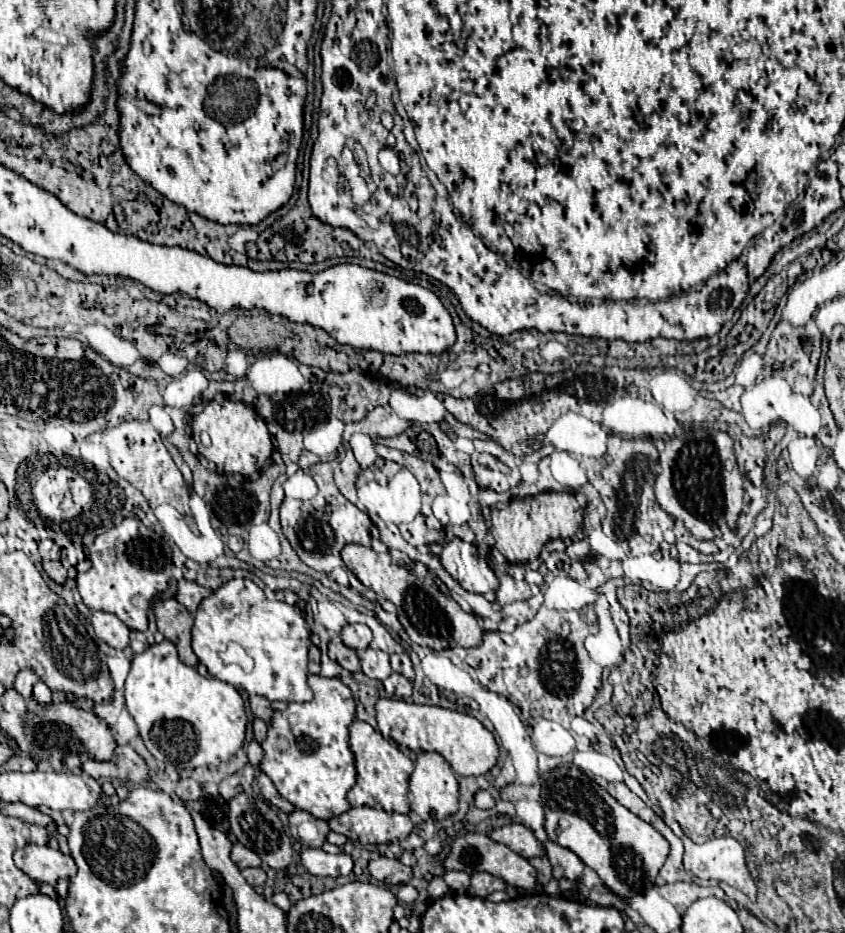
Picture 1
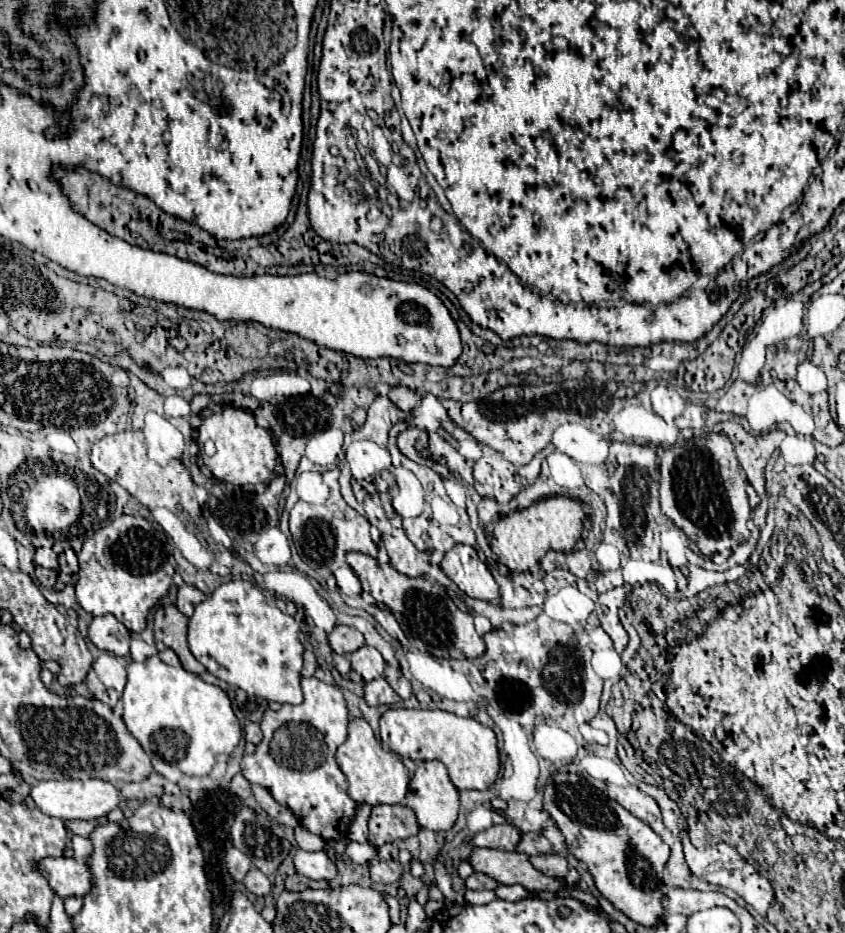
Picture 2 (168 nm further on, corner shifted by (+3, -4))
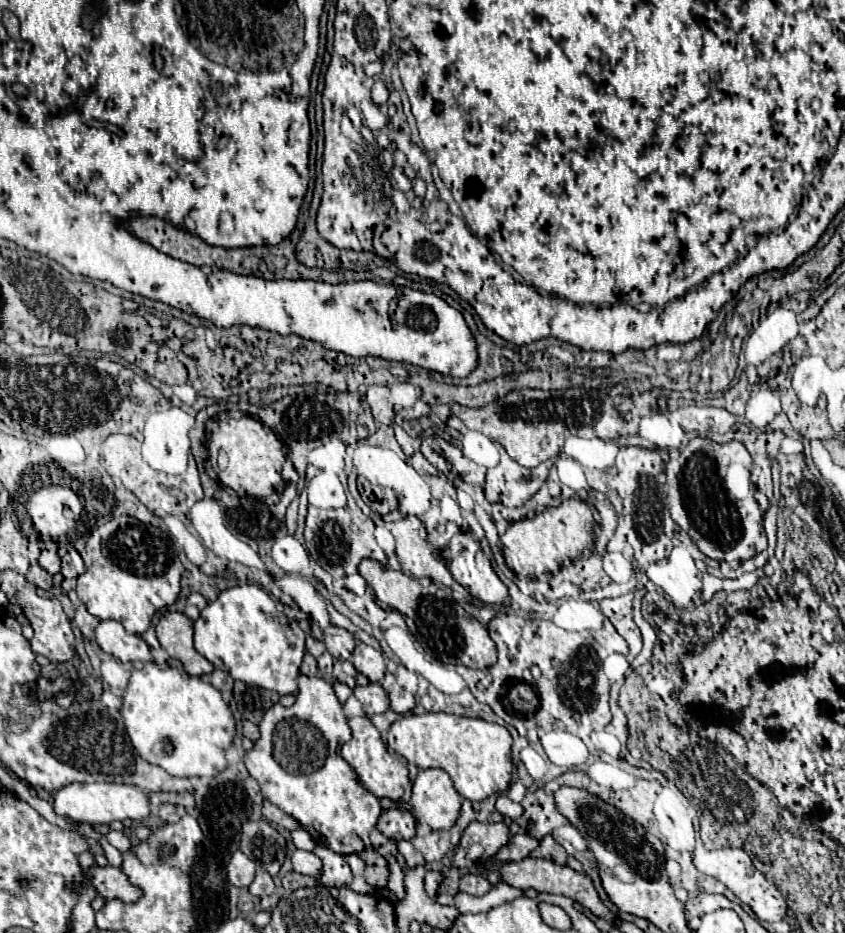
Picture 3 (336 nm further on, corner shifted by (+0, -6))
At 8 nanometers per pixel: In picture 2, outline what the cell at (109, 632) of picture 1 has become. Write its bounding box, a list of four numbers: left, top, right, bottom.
[89,615,129,655]

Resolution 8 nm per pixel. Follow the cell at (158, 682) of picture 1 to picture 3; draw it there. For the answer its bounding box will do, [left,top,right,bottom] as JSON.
[122,658,236,777]

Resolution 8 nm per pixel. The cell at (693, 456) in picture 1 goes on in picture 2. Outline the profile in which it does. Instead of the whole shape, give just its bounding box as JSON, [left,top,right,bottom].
[659,433,751,555]

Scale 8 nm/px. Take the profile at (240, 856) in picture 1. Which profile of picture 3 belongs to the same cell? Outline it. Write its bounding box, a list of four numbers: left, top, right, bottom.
[226,851,256,887]

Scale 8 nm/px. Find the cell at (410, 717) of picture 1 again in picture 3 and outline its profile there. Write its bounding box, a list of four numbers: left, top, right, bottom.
[388,713,512,801]

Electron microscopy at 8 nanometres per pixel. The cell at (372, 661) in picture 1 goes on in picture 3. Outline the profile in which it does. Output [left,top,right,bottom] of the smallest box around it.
[350,643,386,683]

